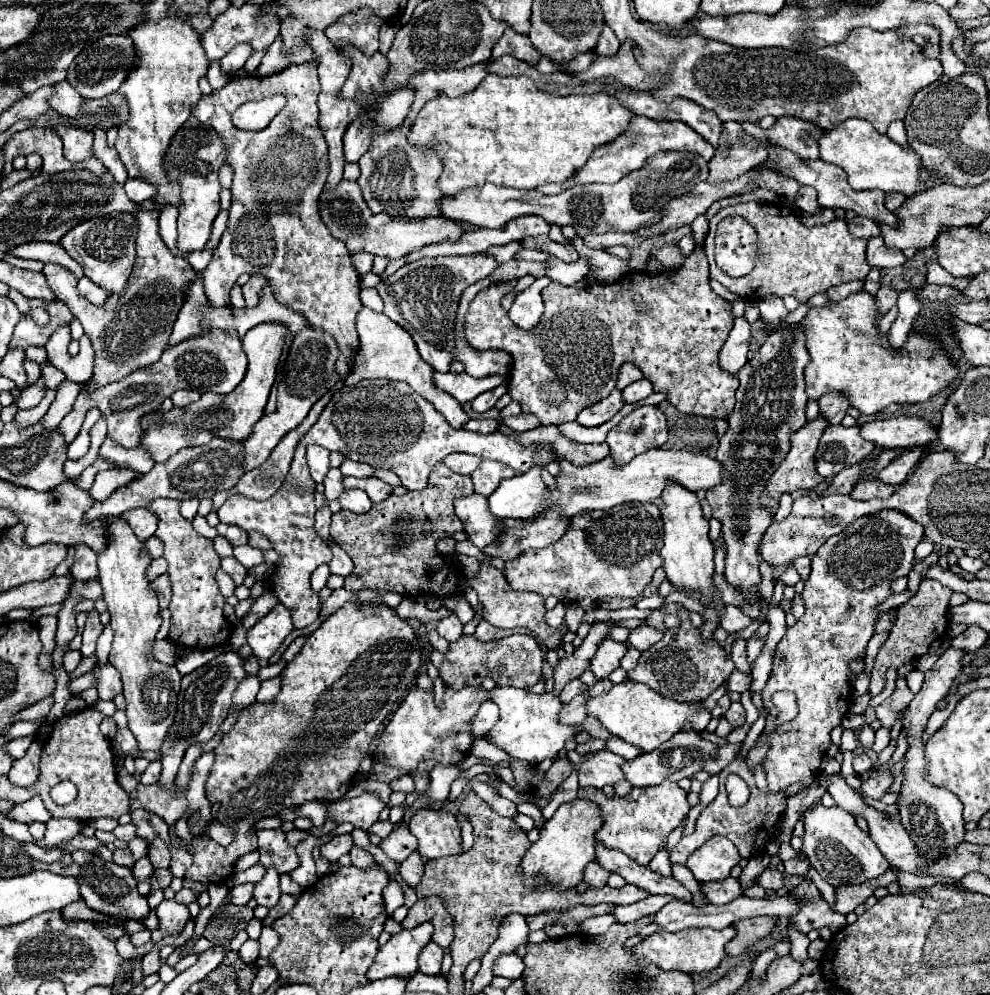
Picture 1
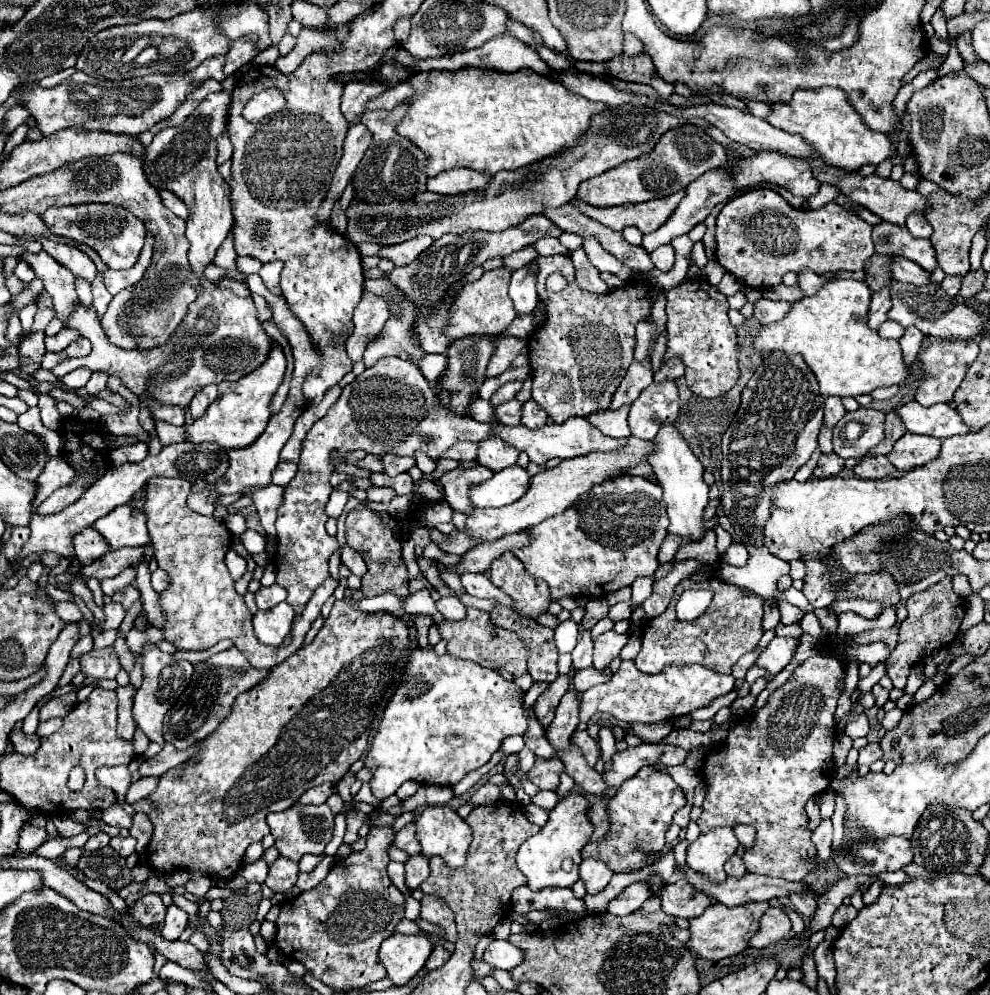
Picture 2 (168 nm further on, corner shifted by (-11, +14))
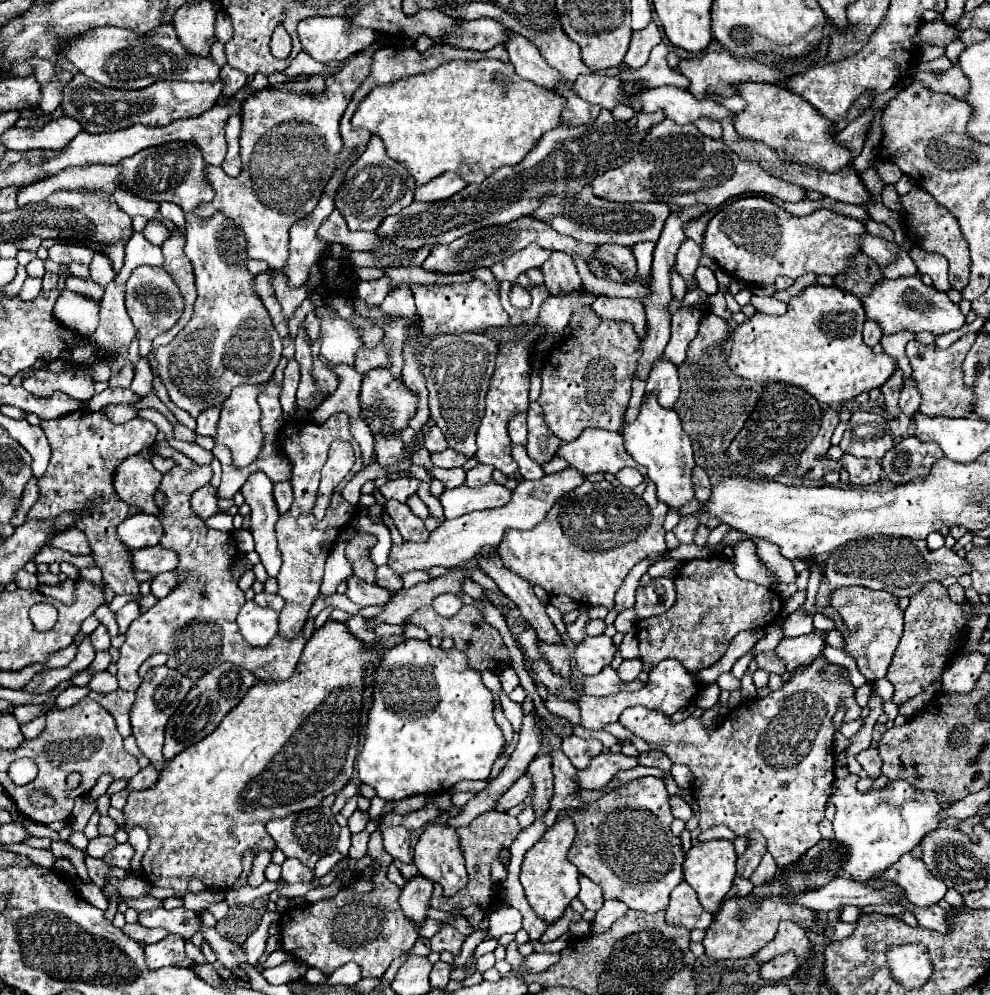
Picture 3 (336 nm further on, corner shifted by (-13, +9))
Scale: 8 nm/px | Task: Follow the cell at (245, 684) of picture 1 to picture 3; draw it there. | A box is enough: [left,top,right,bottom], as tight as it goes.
[125,767,159,791]

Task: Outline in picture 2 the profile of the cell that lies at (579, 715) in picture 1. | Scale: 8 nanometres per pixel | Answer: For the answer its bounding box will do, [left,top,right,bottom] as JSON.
[547,690,581,748]

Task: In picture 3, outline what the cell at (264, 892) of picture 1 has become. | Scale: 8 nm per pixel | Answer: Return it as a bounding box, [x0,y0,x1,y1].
[281,859,315,883]

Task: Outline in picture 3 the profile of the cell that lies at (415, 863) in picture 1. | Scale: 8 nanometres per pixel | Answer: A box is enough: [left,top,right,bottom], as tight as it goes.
[399,875,433,929]

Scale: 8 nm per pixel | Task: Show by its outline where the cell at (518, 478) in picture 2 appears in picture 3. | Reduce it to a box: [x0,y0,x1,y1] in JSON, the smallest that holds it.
[439,481,511,519]

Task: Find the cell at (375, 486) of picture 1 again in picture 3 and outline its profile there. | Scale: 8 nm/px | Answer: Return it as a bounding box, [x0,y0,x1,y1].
[379,477,421,503]

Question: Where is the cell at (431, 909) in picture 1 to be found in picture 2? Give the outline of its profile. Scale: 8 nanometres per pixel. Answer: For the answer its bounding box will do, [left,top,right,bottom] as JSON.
[421,894,457,942]

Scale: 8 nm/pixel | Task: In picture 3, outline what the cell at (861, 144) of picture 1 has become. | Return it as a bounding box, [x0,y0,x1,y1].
[735,83,849,171]

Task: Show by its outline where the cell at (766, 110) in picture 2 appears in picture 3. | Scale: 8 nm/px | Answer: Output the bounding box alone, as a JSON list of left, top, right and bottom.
[715,95,745,113]

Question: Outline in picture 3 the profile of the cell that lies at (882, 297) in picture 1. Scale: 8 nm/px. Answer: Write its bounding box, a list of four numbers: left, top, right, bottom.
[863,321,883,347]

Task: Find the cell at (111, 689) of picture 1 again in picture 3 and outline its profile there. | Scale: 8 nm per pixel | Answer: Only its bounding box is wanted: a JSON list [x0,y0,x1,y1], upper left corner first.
[89,651,111,675]

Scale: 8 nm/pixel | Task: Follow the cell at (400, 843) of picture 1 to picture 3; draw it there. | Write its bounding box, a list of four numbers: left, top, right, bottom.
[379,827,411,863]

